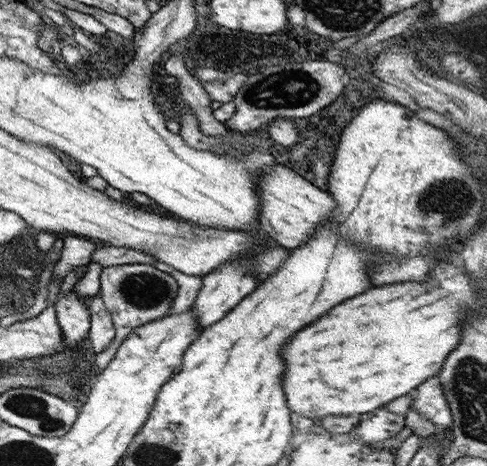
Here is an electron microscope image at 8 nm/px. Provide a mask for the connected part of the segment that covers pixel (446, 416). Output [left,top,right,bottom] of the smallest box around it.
[405,376,451,432]

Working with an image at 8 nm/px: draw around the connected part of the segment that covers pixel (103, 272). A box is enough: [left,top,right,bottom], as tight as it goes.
[91,264,178,374]

